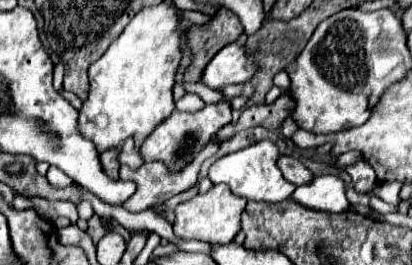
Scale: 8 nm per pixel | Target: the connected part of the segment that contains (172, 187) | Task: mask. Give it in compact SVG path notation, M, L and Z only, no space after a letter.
M212 139L202 152L196 154L196 158L186 166L182 168L180 172L170 172L162 162L146 162L142 164L138 170L132 170L128 166L122 166L120 170L120 178L122 180L134 180L138 184L138 190L134 194L134 198L130 198L130 202L126 202L126 210L130 212L142 212L150 206L158 206L158 204L164 204L168 198L180 194L180 192L186 192L190 188L196 186L196 180L198 180L198 170L200 170L200 164L206 160L206 158L212 157L212 154L220 148L221 144L218 144L214 139Z

